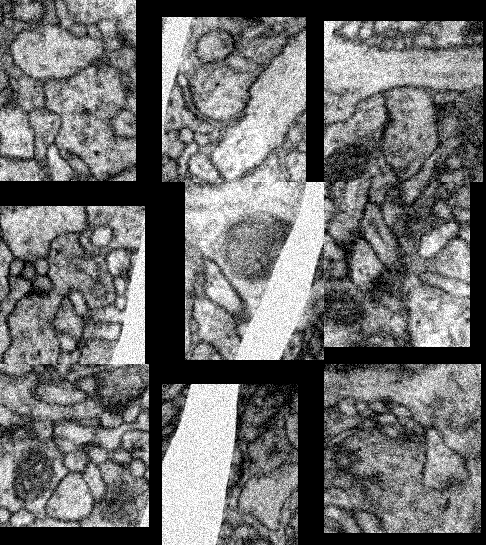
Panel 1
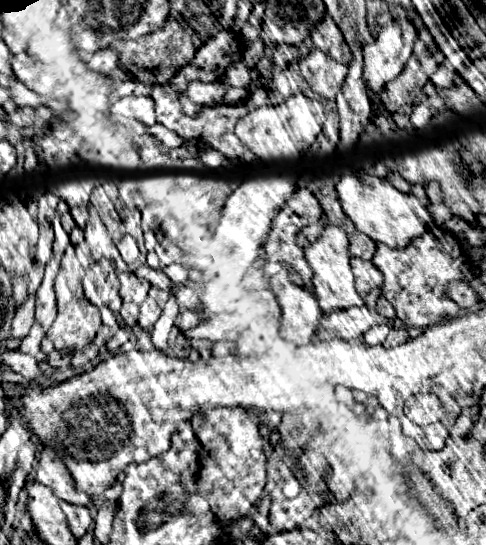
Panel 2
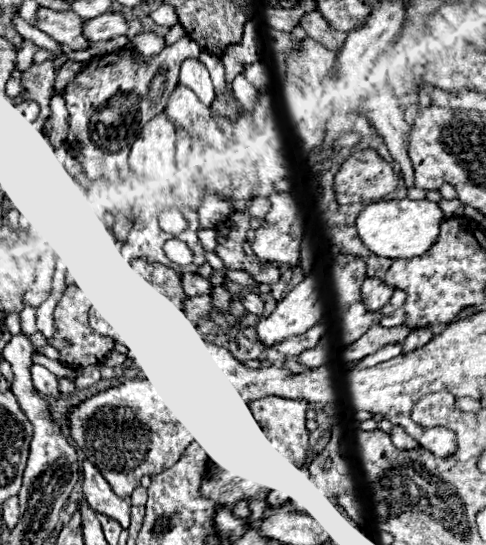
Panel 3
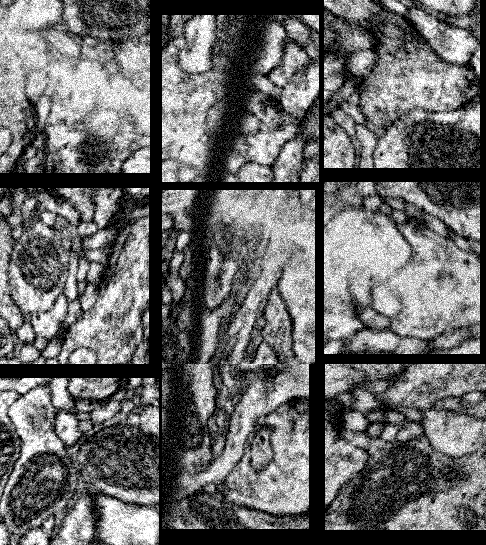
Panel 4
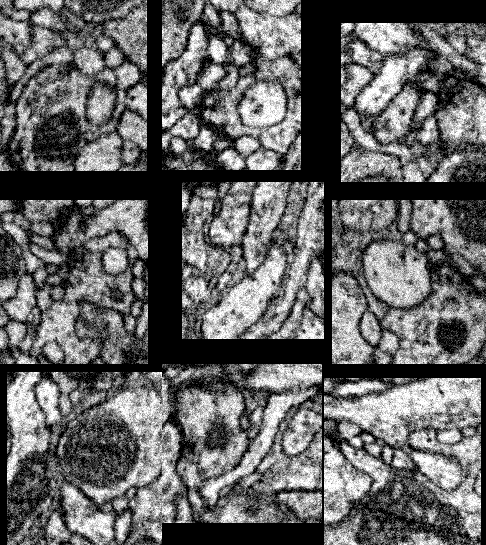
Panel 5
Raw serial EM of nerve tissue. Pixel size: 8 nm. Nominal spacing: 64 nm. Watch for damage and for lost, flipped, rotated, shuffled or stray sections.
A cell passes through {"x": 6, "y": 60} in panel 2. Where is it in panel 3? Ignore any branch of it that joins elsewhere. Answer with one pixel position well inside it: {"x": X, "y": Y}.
{"x": 28, "y": 10}

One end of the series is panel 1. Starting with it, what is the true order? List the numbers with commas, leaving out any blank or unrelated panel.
1, 2, 3, 5, 4

